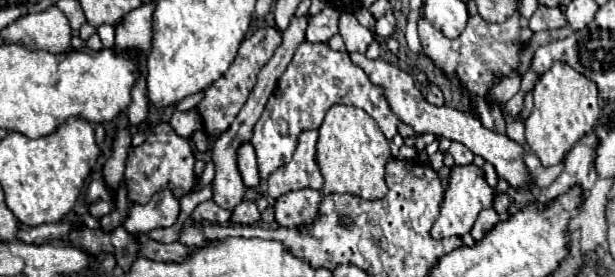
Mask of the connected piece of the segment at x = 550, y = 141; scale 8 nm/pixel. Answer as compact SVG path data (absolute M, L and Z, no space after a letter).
M555 62L545 74L539 76L533 88L535 106L525 124L525 138L531 150L539 156L543 166L559 164L565 158L565 152L571 150L587 132L593 130L599 118L599 98L597 86L565 62Z

